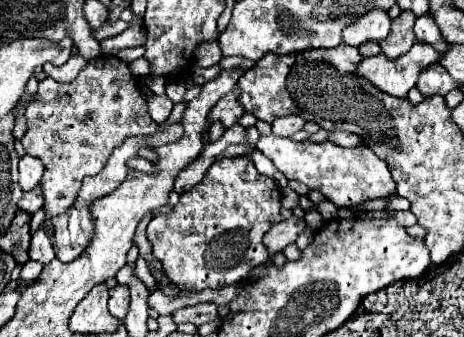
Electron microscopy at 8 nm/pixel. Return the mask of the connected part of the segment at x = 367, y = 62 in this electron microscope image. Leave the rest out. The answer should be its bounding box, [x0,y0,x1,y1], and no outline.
[357,41,441,97]

